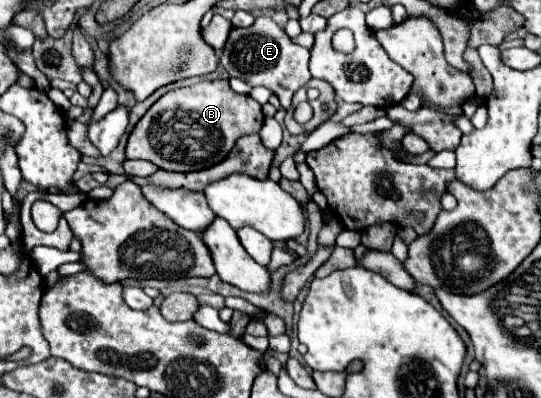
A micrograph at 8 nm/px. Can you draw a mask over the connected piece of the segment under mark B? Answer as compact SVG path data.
M203 80L163 94L133 128L125 156L167 156L167 142L163 140L179 140L179 154L193 158L193 170L209 168L223 160L241 136L257 134L263 120L261 104L251 96L233 92L229 80Z

